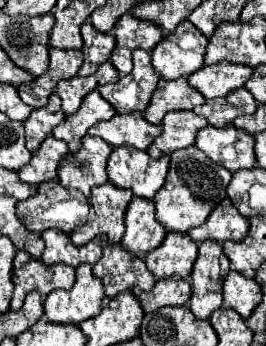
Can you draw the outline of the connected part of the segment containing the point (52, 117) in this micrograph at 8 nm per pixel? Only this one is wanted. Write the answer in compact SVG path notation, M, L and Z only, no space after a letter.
M51 94L49 104L45 108L33 110L33 114L23 122L29 152L35 152L41 146L43 138L47 138L51 130L59 126L63 120L65 120L65 112L61 108L61 100L57 94Z

